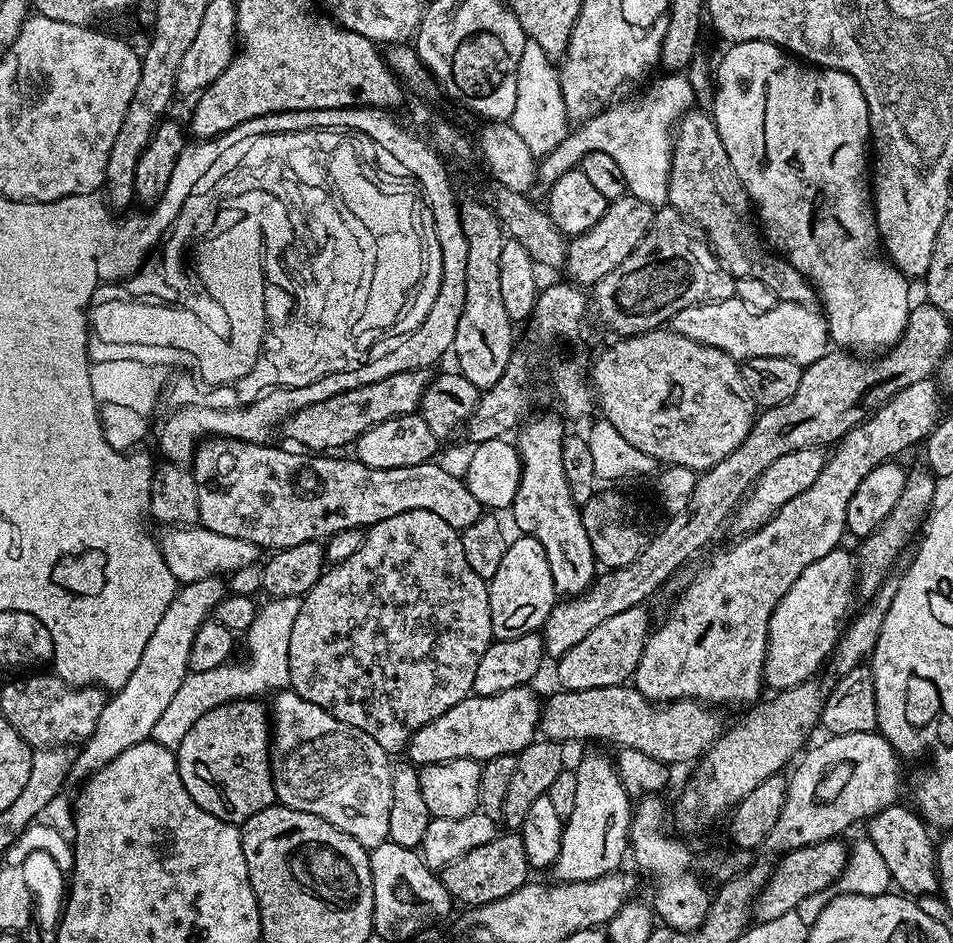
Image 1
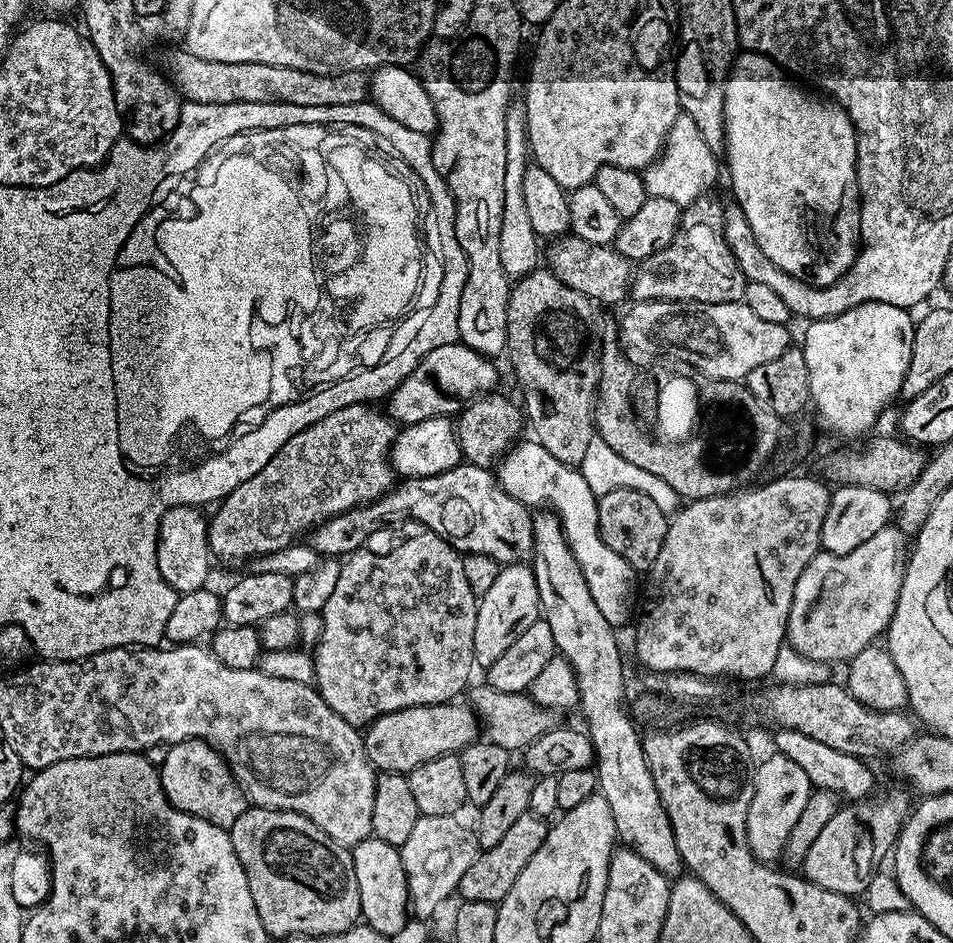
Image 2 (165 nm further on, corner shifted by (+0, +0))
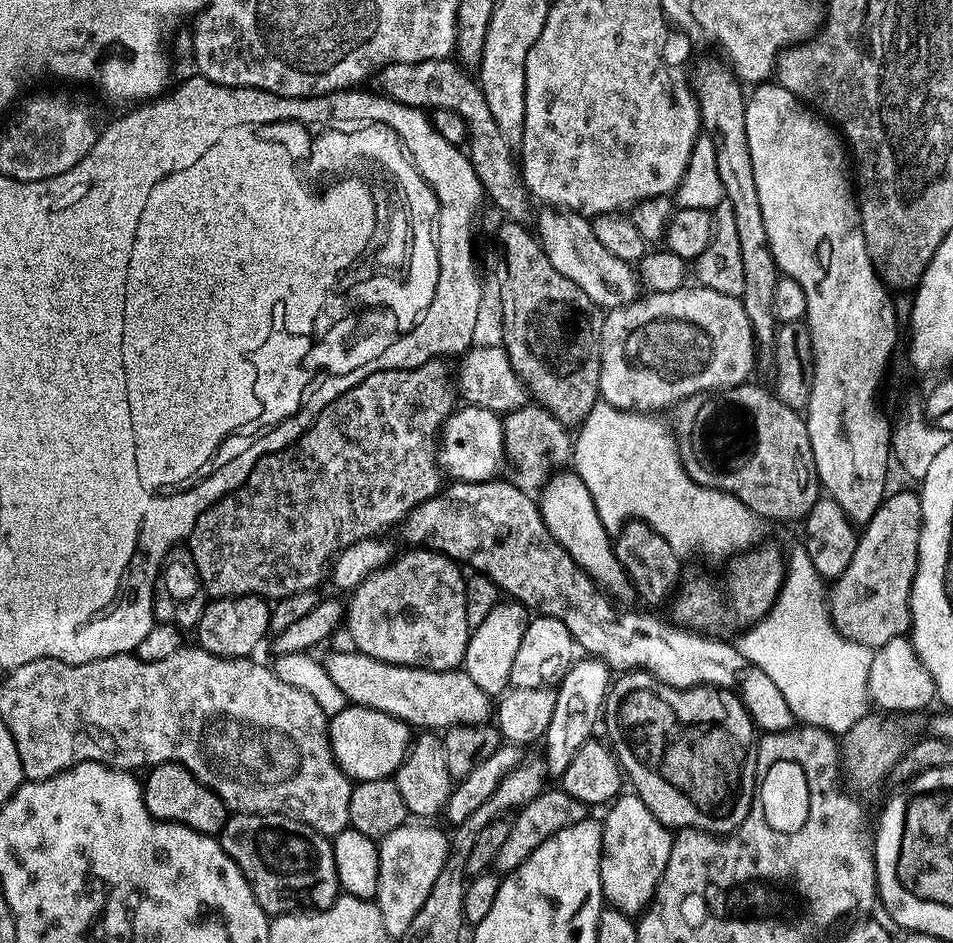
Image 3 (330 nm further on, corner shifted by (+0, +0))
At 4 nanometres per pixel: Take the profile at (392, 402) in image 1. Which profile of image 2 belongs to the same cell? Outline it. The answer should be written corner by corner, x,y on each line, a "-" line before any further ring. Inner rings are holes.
455,343
435,347
403,378
386,399
386,412
397,425
426,422
435,416
451,417
477,396
485,395
497,387
496,368
491,359
478,354
470,346

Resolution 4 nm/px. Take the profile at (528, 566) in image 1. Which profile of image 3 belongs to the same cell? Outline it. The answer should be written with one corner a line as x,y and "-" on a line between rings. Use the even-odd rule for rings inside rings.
501,602
486,614
485,620
475,625
469,635
468,645
464,651
462,671
474,678
477,686
493,698
499,697
509,687
510,665
514,663
514,653
522,643
522,634
526,630
530,619
530,612
525,605
519,602

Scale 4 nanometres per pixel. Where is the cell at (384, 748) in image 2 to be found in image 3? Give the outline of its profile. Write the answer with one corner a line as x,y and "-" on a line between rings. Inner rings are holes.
348,704
331,717
328,740
340,769
353,781
386,780
395,777
402,762
408,757
408,749
414,732
403,720
384,714
382,710

